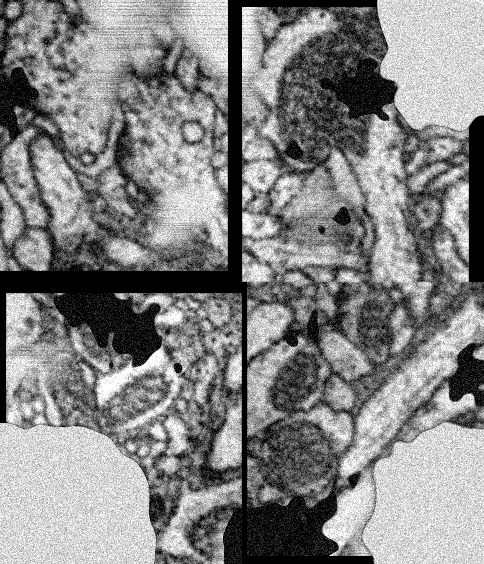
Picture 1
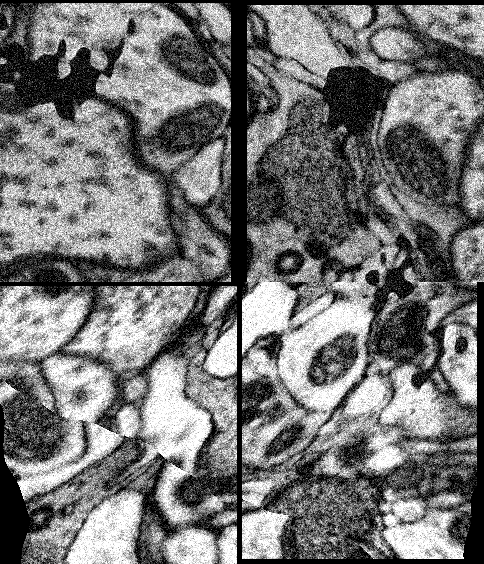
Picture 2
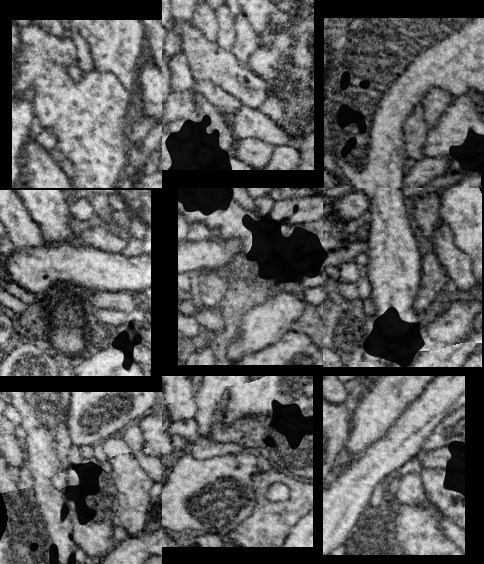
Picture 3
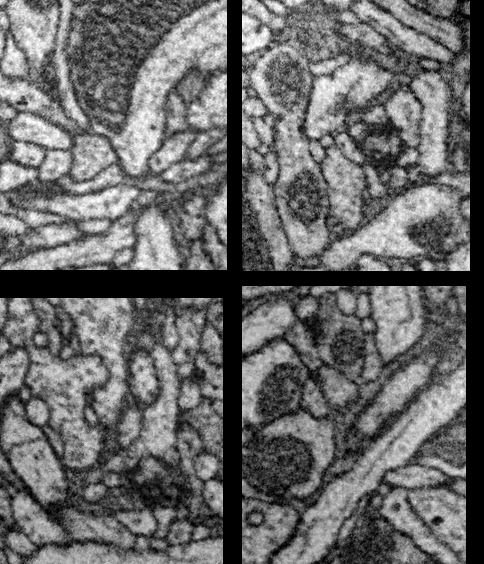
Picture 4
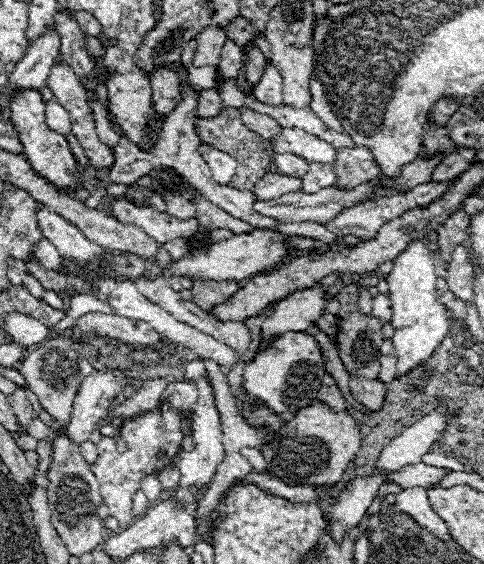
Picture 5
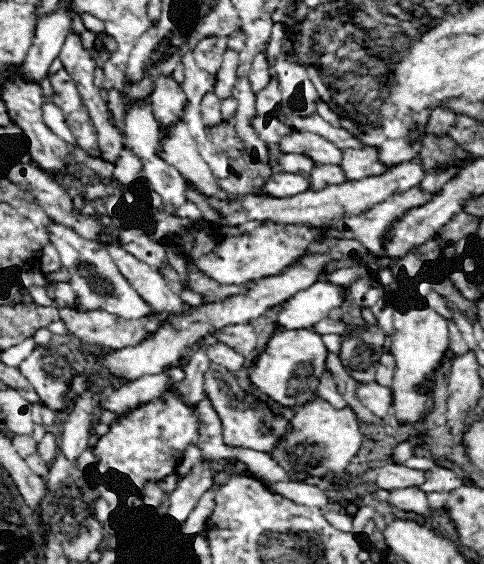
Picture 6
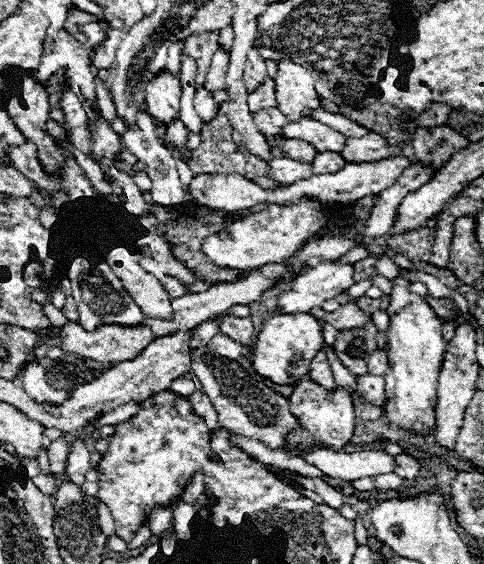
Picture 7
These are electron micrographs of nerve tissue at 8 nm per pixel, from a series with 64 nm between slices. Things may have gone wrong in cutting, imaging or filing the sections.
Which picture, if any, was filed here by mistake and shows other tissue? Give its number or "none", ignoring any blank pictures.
2

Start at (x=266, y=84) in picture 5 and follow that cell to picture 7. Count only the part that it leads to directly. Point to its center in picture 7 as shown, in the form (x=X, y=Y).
(x=264, y=97)

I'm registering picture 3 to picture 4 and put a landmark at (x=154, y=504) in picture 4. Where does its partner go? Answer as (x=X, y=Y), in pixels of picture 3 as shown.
(x=145, y=213)

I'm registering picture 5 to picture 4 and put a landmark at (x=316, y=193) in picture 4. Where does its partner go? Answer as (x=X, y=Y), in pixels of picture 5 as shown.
(x=88, y=486)

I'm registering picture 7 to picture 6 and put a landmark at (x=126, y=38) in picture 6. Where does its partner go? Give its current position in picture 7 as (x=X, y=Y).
(x=120, y=24)

